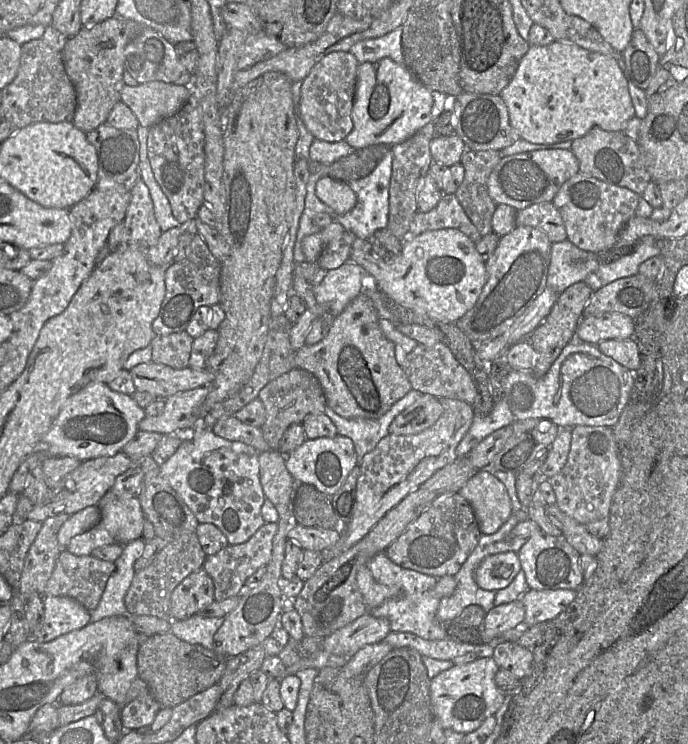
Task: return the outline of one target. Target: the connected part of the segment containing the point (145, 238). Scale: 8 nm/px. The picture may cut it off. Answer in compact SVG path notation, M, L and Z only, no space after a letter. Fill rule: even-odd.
M138 177L131 190L131 199L123 223L130 247L148 249L157 244L162 230L155 218L153 202L145 182Z

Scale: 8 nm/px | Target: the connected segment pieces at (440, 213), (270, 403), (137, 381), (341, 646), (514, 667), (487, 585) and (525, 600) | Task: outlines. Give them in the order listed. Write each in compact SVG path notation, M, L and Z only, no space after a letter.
M443 193L440 201L429 212L417 212L413 217L409 236L420 235L426 231L453 228L460 230L477 243L482 236L466 215L455 194Z
M294 368L269 382L259 393L266 410L266 419L260 427L270 450L277 450L286 429L296 423L302 423L310 414L323 413L327 407L324 390L315 375L301 368Z
M141 363L129 370L137 391L148 392L156 398L167 398L178 392L209 386L213 375L206 369L187 366L174 369L158 363Z
M365 613L326 637L322 642L321 648L311 657L300 658L295 664L287 666L283 676L293 676L298 671L305 669L319 671L326 667L342 668L361 648L369 644L382 642L390 632L390 623L387 619Z
M499 640L494 643L493 653L493 658L500 669L509 670L520 680L530 674L533 653L517 641Z
M508 551L485 557L476 568L474 578L480 588L498 591L507 587L521 569L518 553Z
M529 589L520 599L525 607L524 626L557 617L575 597L576 591L572 589Z

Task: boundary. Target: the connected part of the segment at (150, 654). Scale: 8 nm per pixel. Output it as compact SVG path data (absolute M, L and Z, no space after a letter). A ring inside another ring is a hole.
M171 632L142 638L137 654L138 677L147 684L151 696L162 708L173 708L218 684L226 662L227 658L215 650L189 644Z

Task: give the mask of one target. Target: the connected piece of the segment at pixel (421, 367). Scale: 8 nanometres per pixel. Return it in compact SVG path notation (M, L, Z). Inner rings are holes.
M444 342L433 346L418 344L406 357L404 365L411 387L422 394L437 398L450 398L467 402L473 406L476 399L476 387L468 371L457 361L450 348Z

